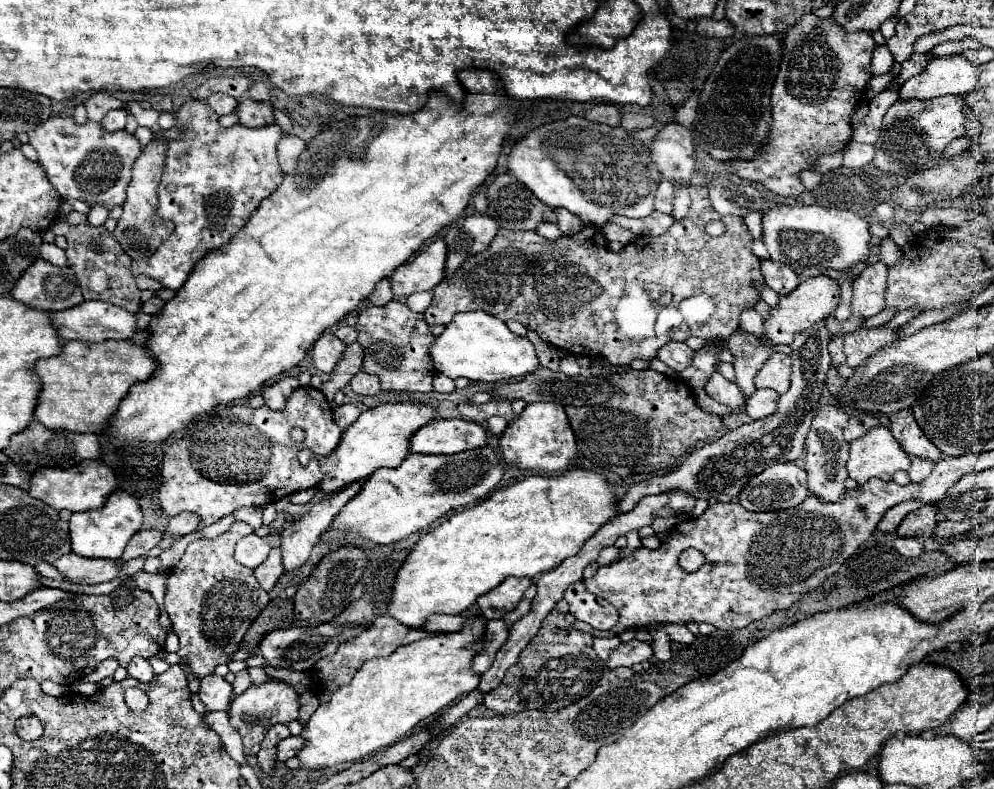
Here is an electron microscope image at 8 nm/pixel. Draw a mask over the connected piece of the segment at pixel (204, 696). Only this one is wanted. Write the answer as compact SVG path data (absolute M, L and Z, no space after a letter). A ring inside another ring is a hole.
M211 673L201 681L199 699L209 711L227 711L231 699L231 685L223 677Z

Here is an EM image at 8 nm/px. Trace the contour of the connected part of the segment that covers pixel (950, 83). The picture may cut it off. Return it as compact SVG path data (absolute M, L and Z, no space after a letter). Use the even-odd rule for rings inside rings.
M963 55L935 57L927 69L911 77L899 89L899 101L927 101L941 95L963 95L973 91L977 83L977 67Z

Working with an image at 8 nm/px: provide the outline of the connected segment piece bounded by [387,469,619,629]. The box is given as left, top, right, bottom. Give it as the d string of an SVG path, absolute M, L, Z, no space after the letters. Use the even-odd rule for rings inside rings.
M571 469L553 477L531 475L511 487L495 491L491 497L479 501L471 509L453 511L431 533L417 541L415 549L399 569L391 603L387 605L389 615L413 629L419 629L433 613L461 615L477 601L479 595L497 587L501 581L505 581L505 577L513 575L533 579L539 573L555 569L559 563L563 563L563 559L577 555L583 543L619 513L617 505L619 499L603 475L585 469Z

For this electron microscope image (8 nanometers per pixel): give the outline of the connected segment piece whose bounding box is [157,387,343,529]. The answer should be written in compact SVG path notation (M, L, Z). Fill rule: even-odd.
M315 387L295 389L281 411L271 411L265 405L259 409L253 409L249 405L219 405L211 413L199 415L195 421L191 421L189 429L185 431L185 435L177 443L165 445L165 451L159 457L161 459L159 489L157 489L159 505L171 517L179 515L181 511L191 511L191 513L201 515L203 521L201 521L199 529L219 521L221 517L231 515L235 509L265 507L269 503L279 501L285 495L315 487L321 481L319 461L311 459L309 465L301 465L297 461L297 453L303 447L309 447L315 455L321 451L321 455L327 457L339 445L341 435L343 435L343 431L333 419L333 411L331 411L329 401ZM293 427L299 427L307 433L305 441L297 443L291 439L289 431Z

